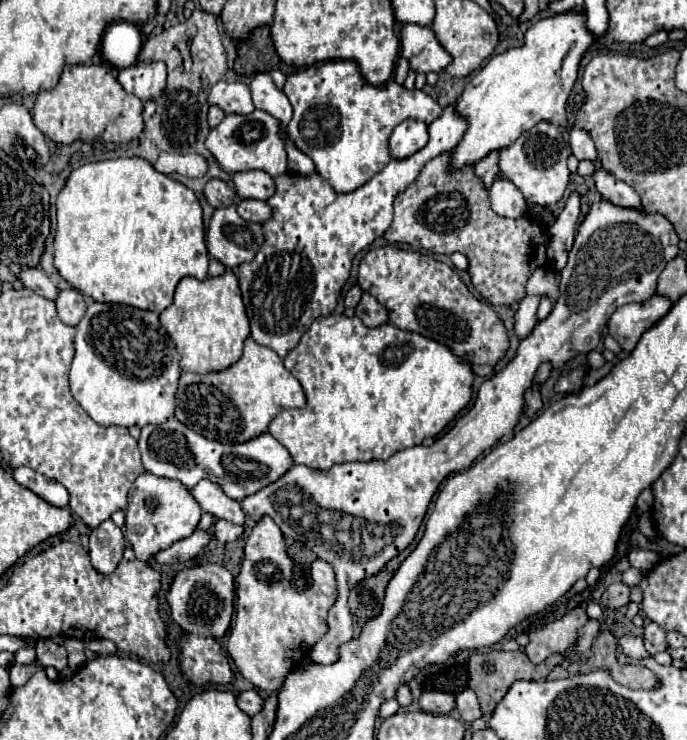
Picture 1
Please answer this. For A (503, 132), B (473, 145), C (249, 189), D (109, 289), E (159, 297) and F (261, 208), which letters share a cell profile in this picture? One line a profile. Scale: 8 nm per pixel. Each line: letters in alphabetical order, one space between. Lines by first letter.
A B
C
D E
F

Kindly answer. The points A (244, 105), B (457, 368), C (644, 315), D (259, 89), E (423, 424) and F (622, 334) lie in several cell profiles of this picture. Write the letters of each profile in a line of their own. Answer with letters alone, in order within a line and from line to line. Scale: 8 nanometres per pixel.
A
B E
C F
D

